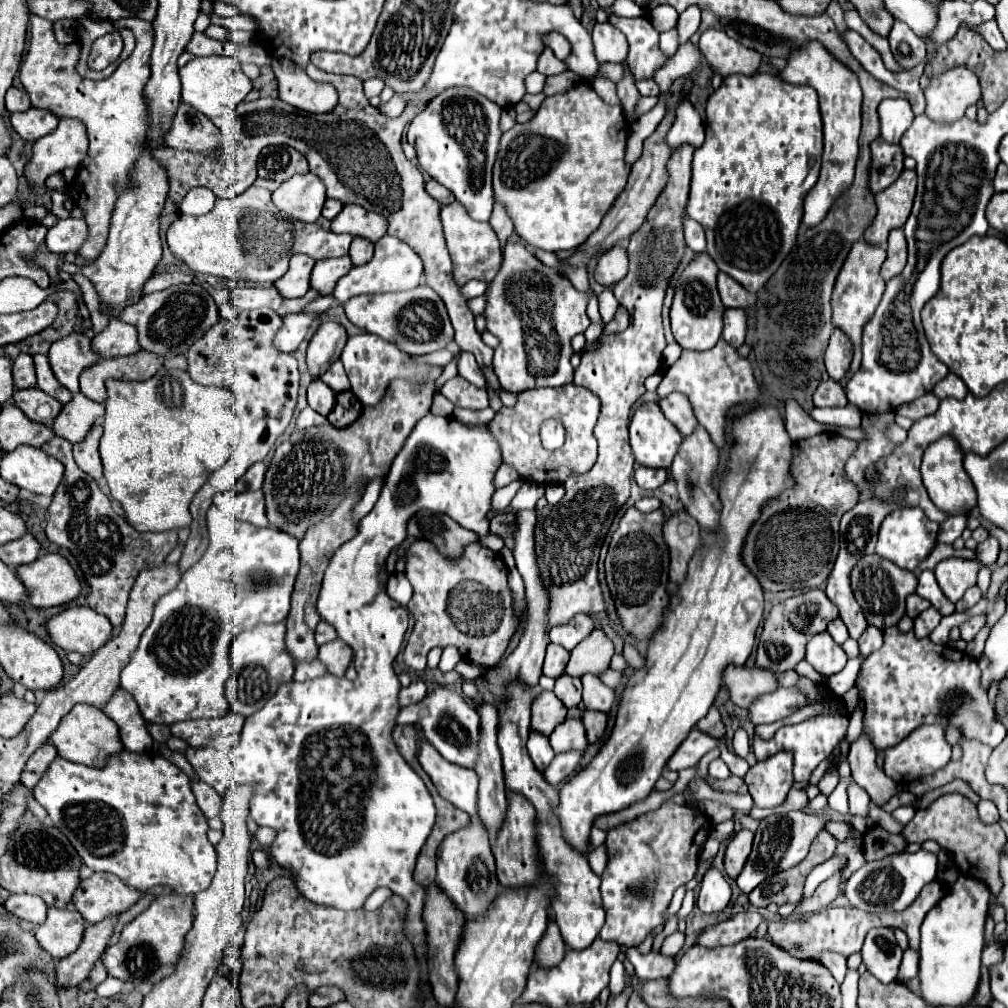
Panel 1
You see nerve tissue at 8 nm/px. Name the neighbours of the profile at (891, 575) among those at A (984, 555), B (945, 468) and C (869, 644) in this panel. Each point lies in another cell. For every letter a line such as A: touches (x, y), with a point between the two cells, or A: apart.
A: apart
B: apart
C: touches (876, 626)

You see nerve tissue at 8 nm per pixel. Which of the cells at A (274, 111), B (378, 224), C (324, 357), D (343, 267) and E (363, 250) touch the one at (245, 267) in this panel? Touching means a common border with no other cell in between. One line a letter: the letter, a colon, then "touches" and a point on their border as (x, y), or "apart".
A: touches (235, 195)
B: touches (341, 233)
C: apart
D: touches (332, 257)
E: touches (349, 246)

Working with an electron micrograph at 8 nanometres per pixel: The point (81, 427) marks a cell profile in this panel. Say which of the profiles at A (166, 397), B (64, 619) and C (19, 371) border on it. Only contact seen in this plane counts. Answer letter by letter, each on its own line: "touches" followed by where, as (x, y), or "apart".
A: touches (104, 413)
B: apart
C: apart

